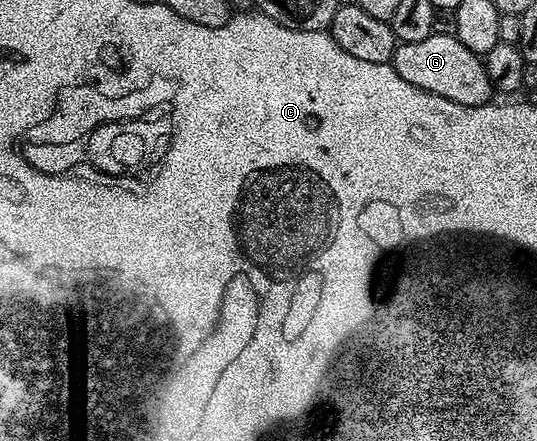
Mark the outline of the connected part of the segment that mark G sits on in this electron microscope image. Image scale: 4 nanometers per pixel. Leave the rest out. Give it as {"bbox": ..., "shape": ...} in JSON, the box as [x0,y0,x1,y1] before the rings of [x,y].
{"bbox":[390,33,494,106],"shape":[[[433,33],[426,36],[426,40],[399,43],[390,65],[402,80],[406,80],[406,84],[414,84],[414,88],[422,88],[434,96],[446,96],[446,100],[454,100],[454,104],[482,106],[494,94],[483,57],[470,52],[470,48],[466,48],[466,44],[458,41],[455,35]]]}

